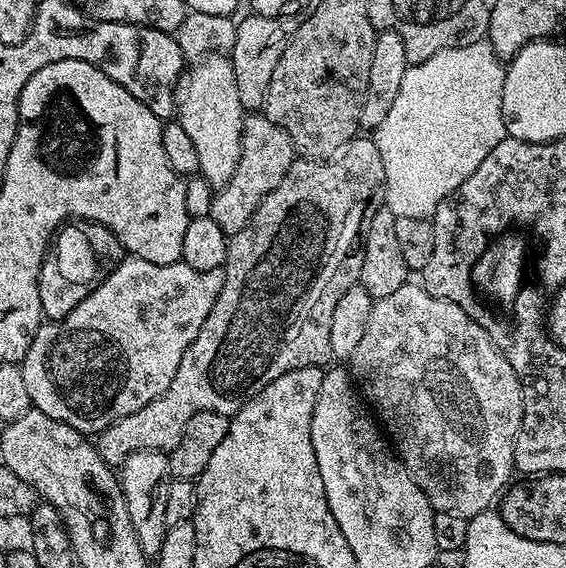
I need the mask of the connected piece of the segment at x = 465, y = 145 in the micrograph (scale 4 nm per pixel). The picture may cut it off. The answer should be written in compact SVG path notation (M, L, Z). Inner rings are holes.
M487 41L451 47L409 66L394 106L374 132L386 169L382 199L395 215L431 217L440 202L486 161L494 145L504 140L504 69Z

